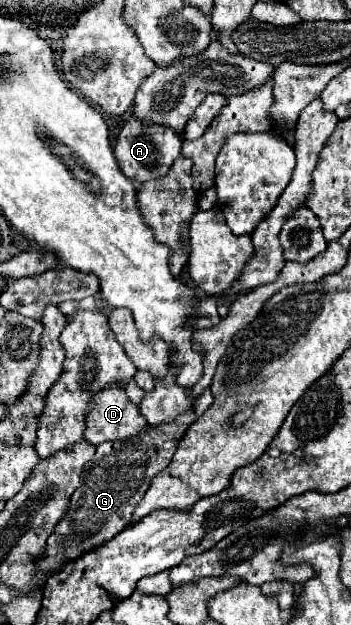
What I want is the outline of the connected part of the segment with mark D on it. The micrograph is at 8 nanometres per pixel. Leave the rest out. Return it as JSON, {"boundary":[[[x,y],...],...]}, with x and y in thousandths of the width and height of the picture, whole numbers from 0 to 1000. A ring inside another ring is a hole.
{"boundary":[[[308,614],[268,637],[245,662],[239,698],[279,714],[302,704],[359,704],[410,688],[422,675],[342,614]]]}

